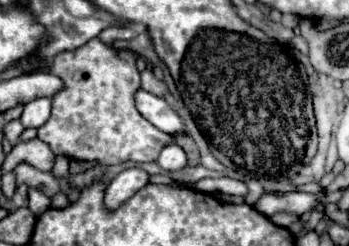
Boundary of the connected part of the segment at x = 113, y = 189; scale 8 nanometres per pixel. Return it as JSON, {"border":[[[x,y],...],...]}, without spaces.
{"border":[[[140,167],[124,169],[118,177],[112,179],[112,183],[106,189],[104,203],[108,209],[118,209],[126,199],[130,199],[136,191],[140,191],[148,183],[148,173]]]}

